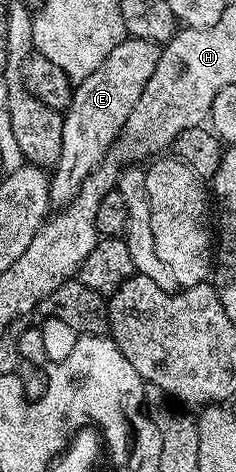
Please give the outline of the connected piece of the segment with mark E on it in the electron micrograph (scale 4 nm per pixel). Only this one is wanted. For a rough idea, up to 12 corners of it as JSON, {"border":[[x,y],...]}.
{"border":[[128,36],[74,87],[52,207],[102,163],[161,49]]}

